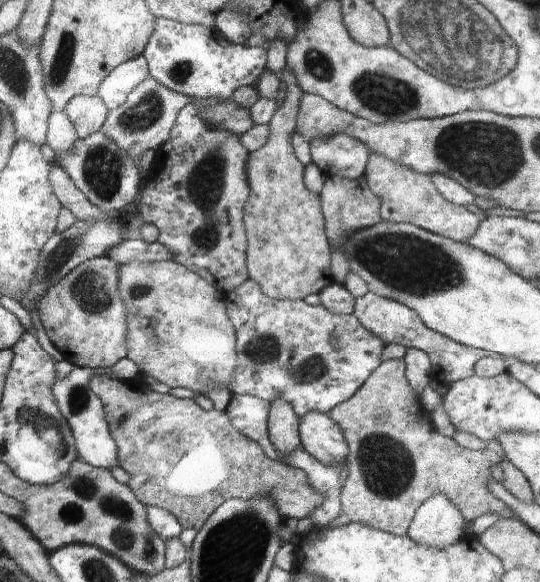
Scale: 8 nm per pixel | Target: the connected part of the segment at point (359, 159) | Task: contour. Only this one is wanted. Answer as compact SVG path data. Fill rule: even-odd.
M343 132L331 138L313 138L309 146L312 162L319 166L325 176L339 174L341 178L349 180L363 176L371 152L363 142Z

